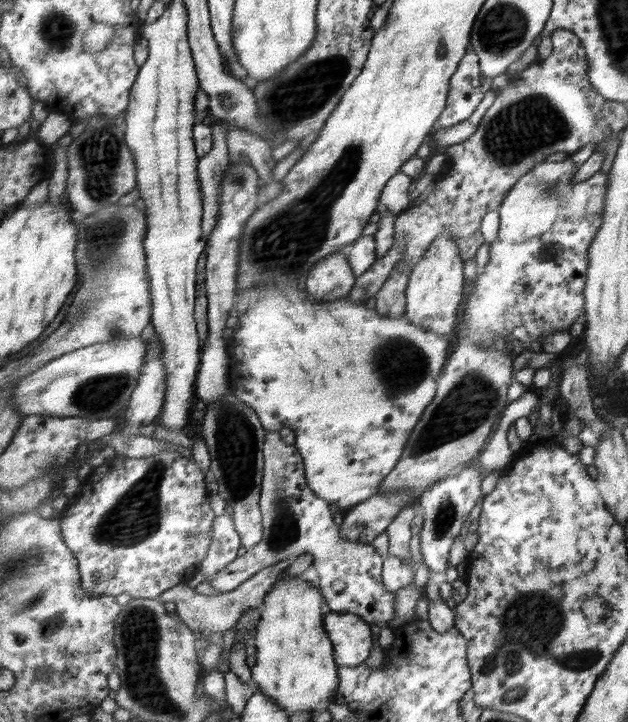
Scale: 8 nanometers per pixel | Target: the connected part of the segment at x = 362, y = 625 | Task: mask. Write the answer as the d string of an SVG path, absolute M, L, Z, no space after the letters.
M326 613L326 633L335 648L338 664L358 666L362 664L372 650L370 626L361 616L354 613Z

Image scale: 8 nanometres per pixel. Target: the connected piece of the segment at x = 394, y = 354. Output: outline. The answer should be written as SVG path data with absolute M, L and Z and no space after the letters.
M298 288L284 290L284 292L282 290L266 292L266 296L254 306L254 312L246 312L244 316L240 316L238 312L238 317L235 333L229 338L230 344L234 344L232 346L234 358L238 361L234 364L234 372L232 372L232 384L234 384L232 397L238 404L253 409L265 432L279 432L282 428L294 430L296 434L294 446L303 458L306 480L315 496L349 510L377 495L378 487L389 476L389 472L397 466L406 441L420 421L423 411L434 398L436 378L440 376L442 368L445 368L444 364L447 364L444 360L448 354L448 340L429 328L410 324L405 315L400 318L382 316L376 309L368 309L364 303L354 302L347 296L334 302L315 302L309 299L308 292L300 292Z

